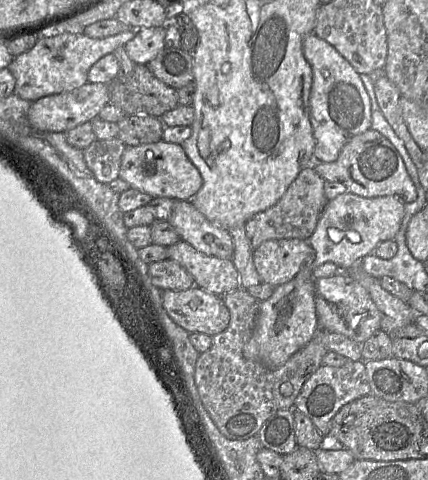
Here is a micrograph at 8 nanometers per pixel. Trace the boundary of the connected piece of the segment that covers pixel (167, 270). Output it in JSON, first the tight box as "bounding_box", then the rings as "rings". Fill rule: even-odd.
{"bounding_box":[149,258,195,290],"rings":[[[171,258],[150,263],[149,273],[152,282],[162,290],[187,290],[195,286],[192,275]]]}

